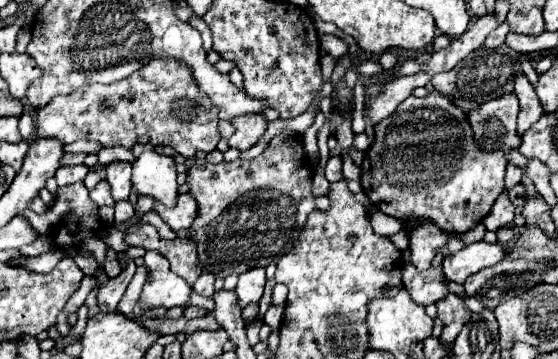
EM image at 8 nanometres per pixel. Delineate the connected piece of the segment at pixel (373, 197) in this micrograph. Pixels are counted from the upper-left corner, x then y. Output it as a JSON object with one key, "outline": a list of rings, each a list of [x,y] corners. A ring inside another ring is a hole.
{"outline":[[[432,92],[428,98],[410,96],[396,110],[396,118],[400,118],[398,124],[394,124],[394,118],[384,120],[384,124],[376,124],[376,140],[366,150],[366,158],[360,166],[362,186],[370,202],[380,212],[402,222],[410,218],[428,218],[444,232],[470,230],[482,222],[498,194],[504,190],[504,156],[500,156],[500,152],[482,154],[472,138],[464,110],[456,108],[446,96],[440,96],[438,92]]]}

